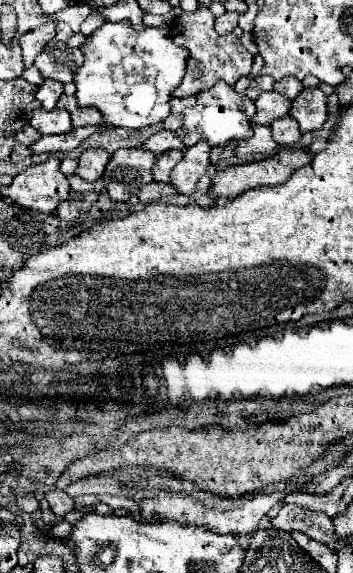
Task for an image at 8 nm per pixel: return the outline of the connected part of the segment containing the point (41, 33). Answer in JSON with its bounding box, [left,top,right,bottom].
[19,25,55,67]

